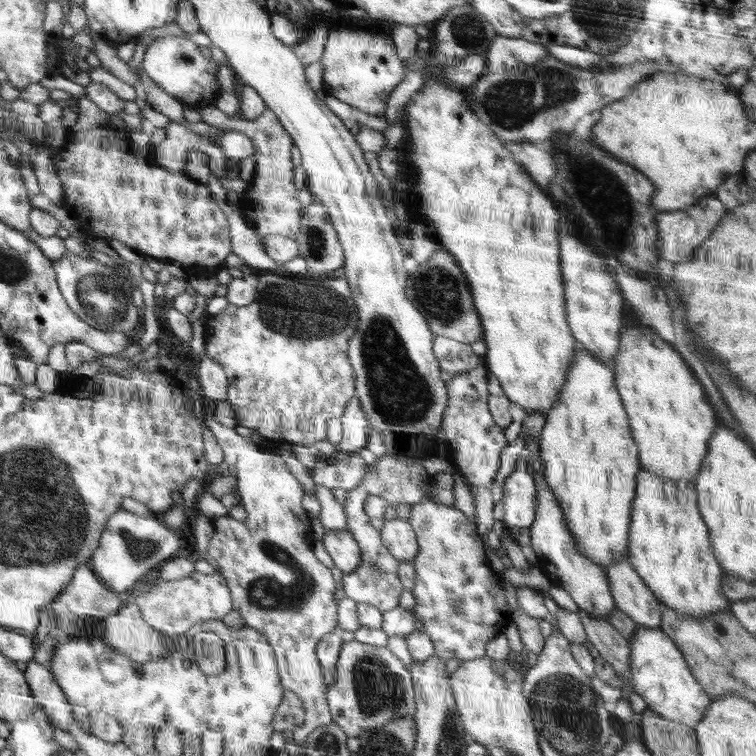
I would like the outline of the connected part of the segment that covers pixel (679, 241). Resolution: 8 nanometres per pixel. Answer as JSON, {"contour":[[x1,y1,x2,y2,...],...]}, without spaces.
{"contour":[[708,196,686,210,659,211,655,223,659,234,657,249,659,258,673,263,688,262,699,246,710,238,712,230,718,226,726,208,715,196]]}

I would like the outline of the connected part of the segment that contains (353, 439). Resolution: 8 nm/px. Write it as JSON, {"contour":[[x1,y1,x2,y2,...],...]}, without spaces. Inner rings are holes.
{"contour":[[357,397,350,399,341,417,342,440,340,449,337,451,342,456,358,453,364,448,368,441,368,422,366,414,360,408]]}

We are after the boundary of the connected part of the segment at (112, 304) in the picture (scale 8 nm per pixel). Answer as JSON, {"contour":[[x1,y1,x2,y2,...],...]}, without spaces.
{"contour":[[68,251,64,256,54,260,53,269,56,270,57,283,68,306,88,326,98,330,119,330,127,333,134,330,142,320,141,311,131,298,132,288,127,276,119,273,115,267]]}

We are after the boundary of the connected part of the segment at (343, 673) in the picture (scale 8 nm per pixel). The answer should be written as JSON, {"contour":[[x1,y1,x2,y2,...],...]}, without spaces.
{"contour":[[356,639,344,642,335,669,336,682,327,685,326,700,333,722,348,737,362,738,391,720,414,714,416,703,410,667,404,666,386,647]]}

